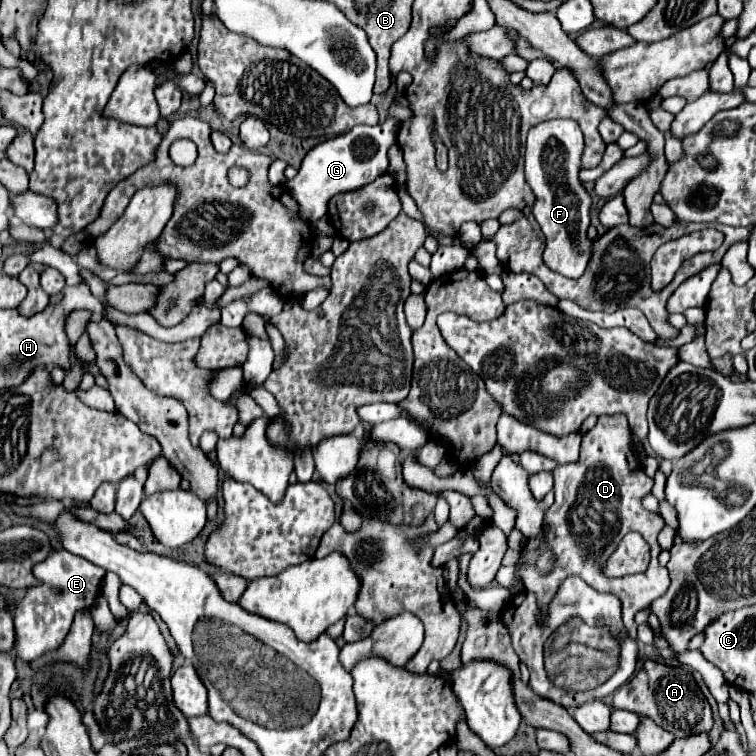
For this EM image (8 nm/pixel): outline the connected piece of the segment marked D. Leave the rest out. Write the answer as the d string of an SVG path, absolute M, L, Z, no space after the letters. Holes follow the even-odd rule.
M623 413L599 417L597 425L583 435L579 461L571 465L559 465L553 471L553 477L555 503L545 513L545 537L547 545L551 545L557 555L557 563L547 575L539 575L535 569L523 569L521 573L525 589L537 595L539 623L543 623L541 619L547 615L547 605L551 603L551 597L555 597L563 579L577 575L599 593L611 593L619 597L623 605L625 631L629 637L637 639L633 617L637 611L649 607L655 597L661 597L667 591L669 573L667 567L661 567L657 563L657 557L661 553L657 535L665 527L665 521L659 513L641 507L641 497L651 491L653 479L643 473L643 467L633 453L633 437L627 425L627 417ZM631 531L641 533L651 547L649 569L641 575L605 577L603 565L607 557L611 557L615 545L619 545L619 541Z

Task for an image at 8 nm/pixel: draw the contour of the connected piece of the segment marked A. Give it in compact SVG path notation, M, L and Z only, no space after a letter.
M645 661L643 667L635 673L635 677L615 691L611 705L613 709L627 709L641 717L649 717L659 727L667 729L673 735L709 733L713 727L713 715L711 715L711 707L705 695L693 681L691 673L687 673L679 665Z

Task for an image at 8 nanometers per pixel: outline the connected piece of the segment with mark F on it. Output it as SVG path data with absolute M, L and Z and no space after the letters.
M551 119L535 125L527 135L525 145L525 181L535 195L533 215L545 235L547 247L545 263L571 279L583 275L591 257L591 243L587 239L591 195L579 179L583 155L583 133L571 119Z

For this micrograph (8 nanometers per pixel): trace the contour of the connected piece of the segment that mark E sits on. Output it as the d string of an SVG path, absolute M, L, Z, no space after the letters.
M65 549L53 551L45 561L37 563L35 577L39 579L39 585L27 589L23 601L15 611L15 653L25 661L33 661L39 659L43 653L57 649L69 633L73 615L79 609L89 609L95 603L103 575L105 569L83 561L83 557L67 553Z

